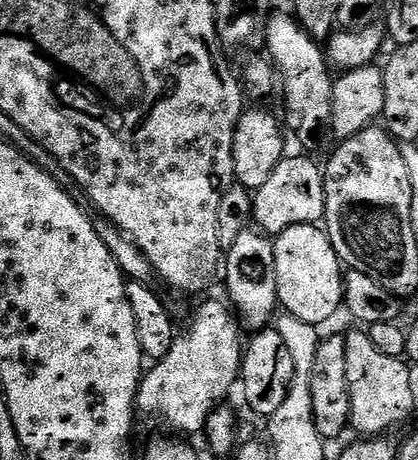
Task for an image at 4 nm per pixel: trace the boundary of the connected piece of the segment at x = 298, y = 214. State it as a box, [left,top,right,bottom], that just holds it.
[253,153,326,237]

